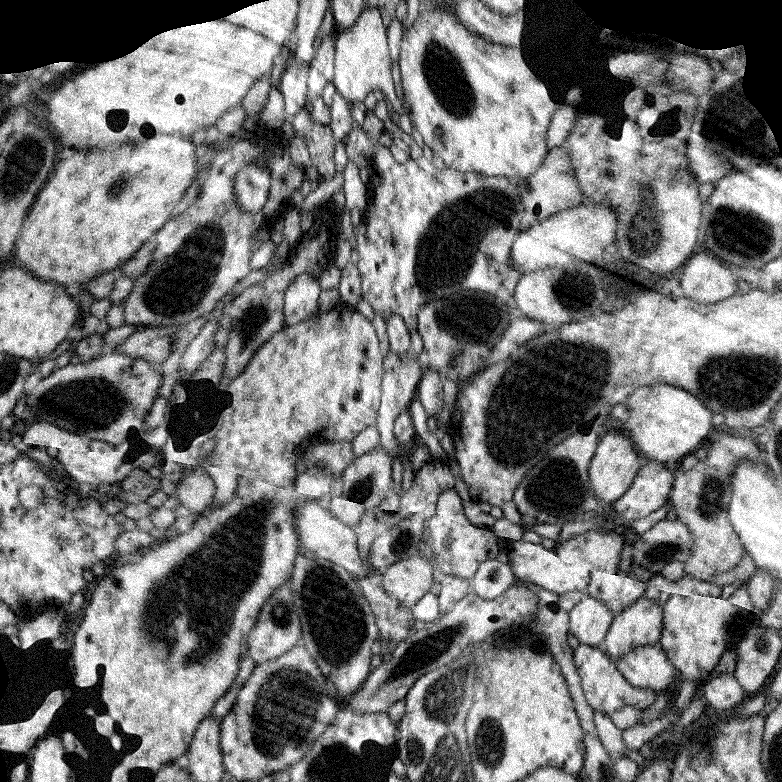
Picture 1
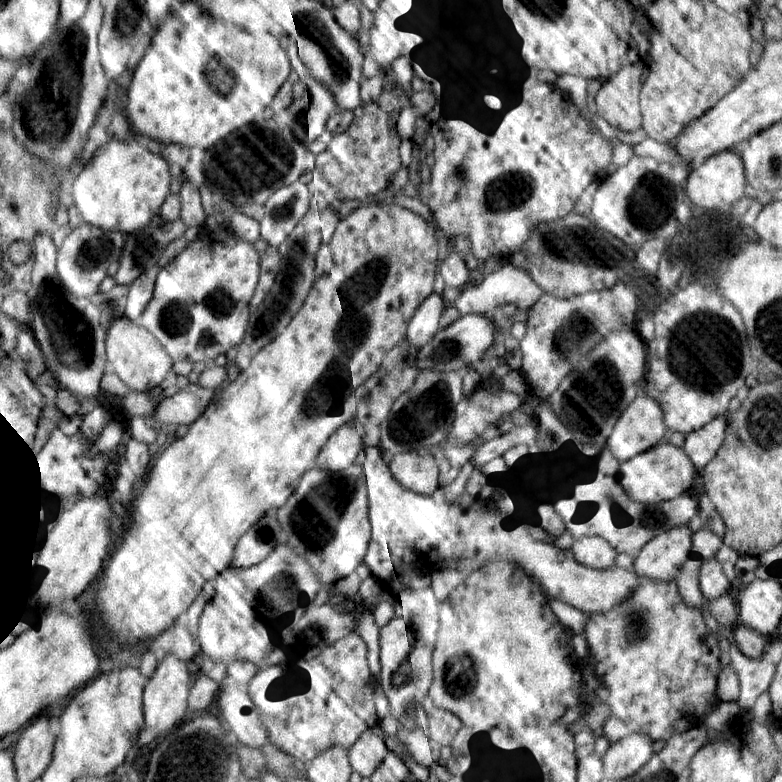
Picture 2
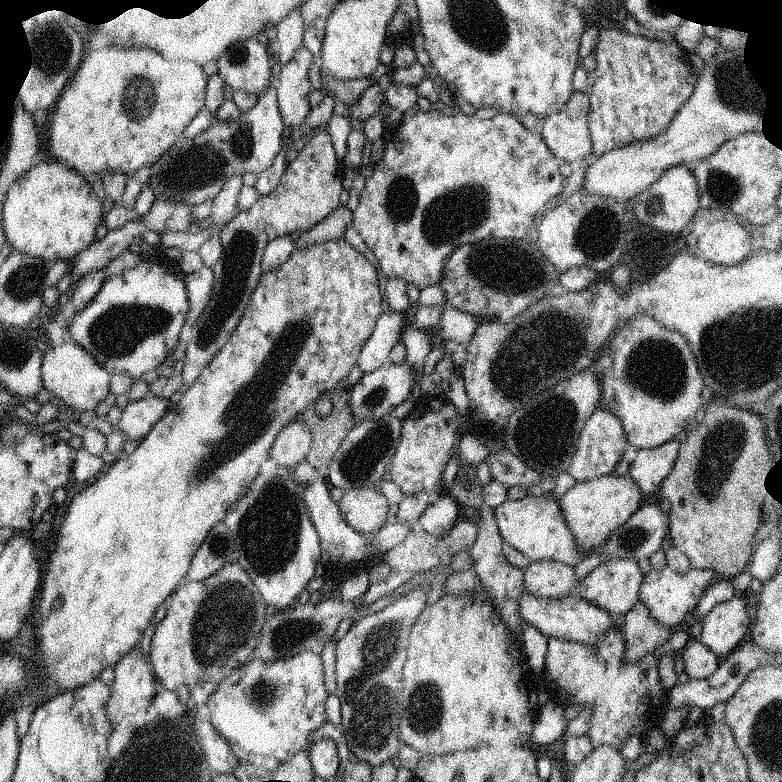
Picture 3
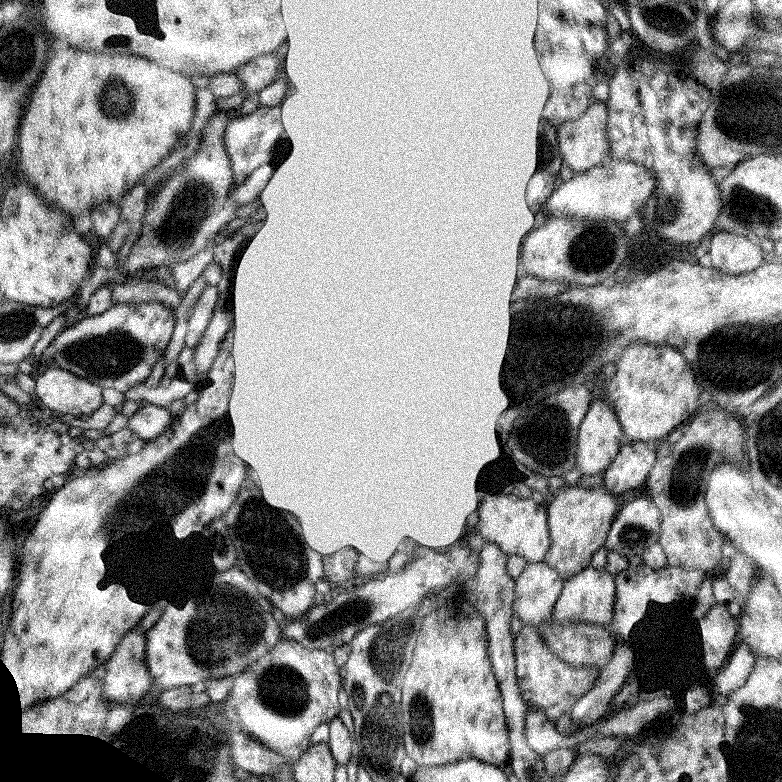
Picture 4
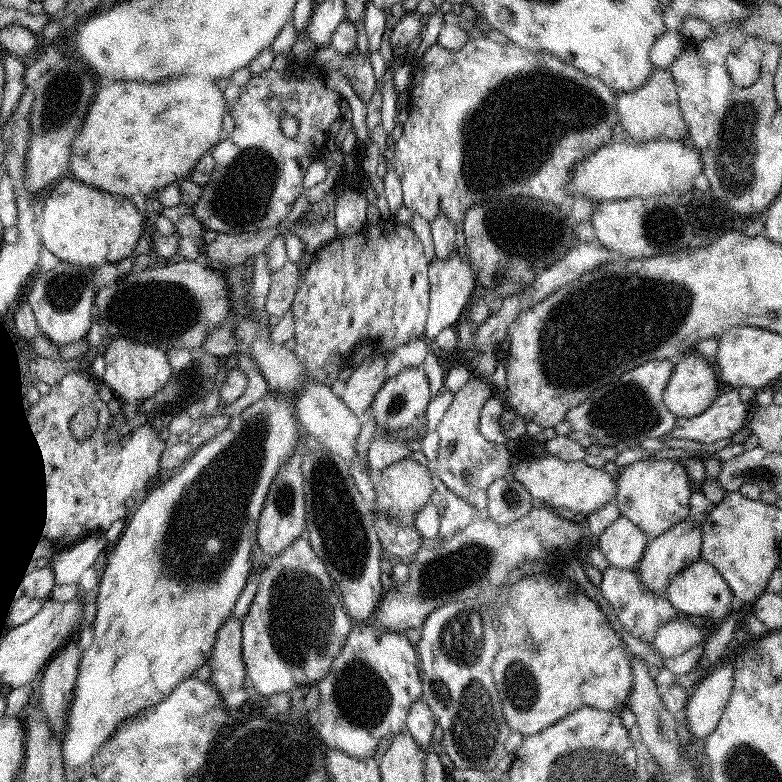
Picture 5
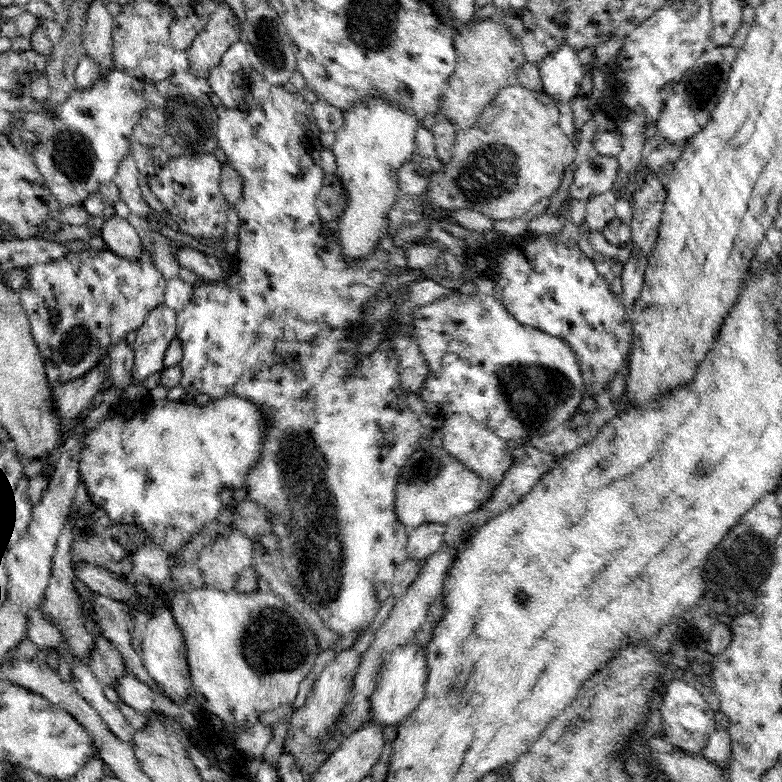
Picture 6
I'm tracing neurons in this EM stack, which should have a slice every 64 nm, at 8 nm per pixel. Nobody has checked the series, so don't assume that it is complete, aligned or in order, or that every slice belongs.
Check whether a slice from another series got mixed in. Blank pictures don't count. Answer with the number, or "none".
6

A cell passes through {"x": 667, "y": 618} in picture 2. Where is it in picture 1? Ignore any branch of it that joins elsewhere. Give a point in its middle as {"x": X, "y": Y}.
{"x": 605, "y": 689}

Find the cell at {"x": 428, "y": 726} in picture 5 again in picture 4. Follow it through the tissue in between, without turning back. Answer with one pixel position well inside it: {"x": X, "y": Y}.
{"x": 342, "y": 746}

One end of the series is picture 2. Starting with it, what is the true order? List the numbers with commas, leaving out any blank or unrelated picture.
2, 3, 4, 1, 5

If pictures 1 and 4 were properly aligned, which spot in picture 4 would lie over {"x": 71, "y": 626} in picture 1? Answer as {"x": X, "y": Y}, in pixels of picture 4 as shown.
{"x": 24, "y": 528}

